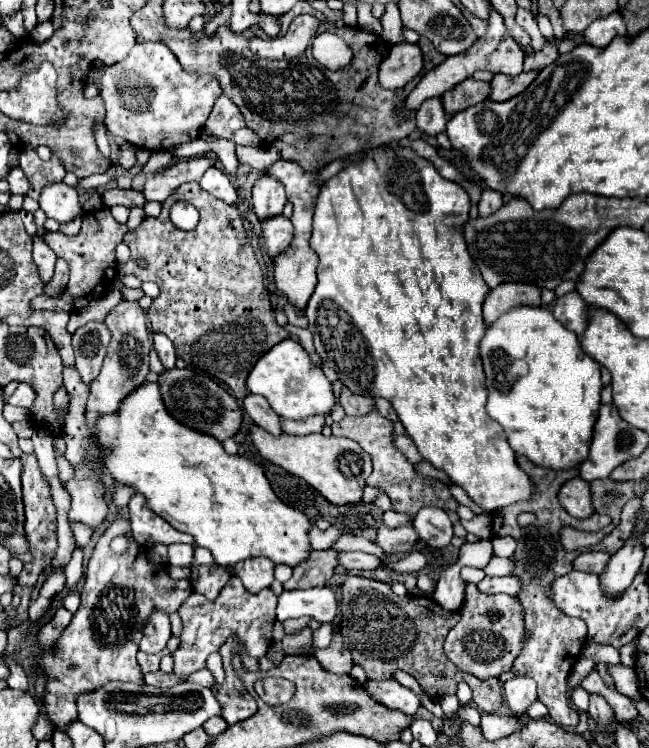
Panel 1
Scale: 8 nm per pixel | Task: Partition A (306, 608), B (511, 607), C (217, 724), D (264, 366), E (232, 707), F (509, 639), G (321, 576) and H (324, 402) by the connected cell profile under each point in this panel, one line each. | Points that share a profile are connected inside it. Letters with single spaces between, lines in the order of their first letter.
A
B F
C
D H
E
G

